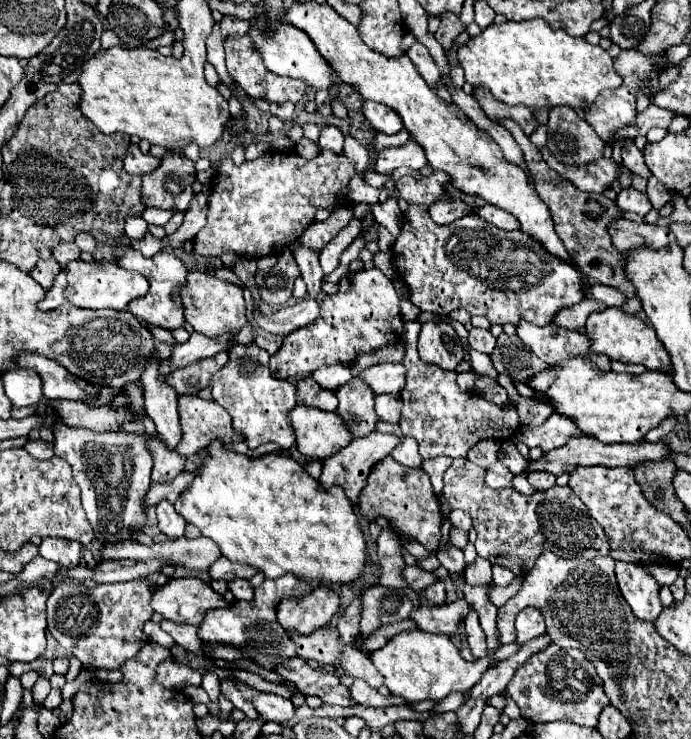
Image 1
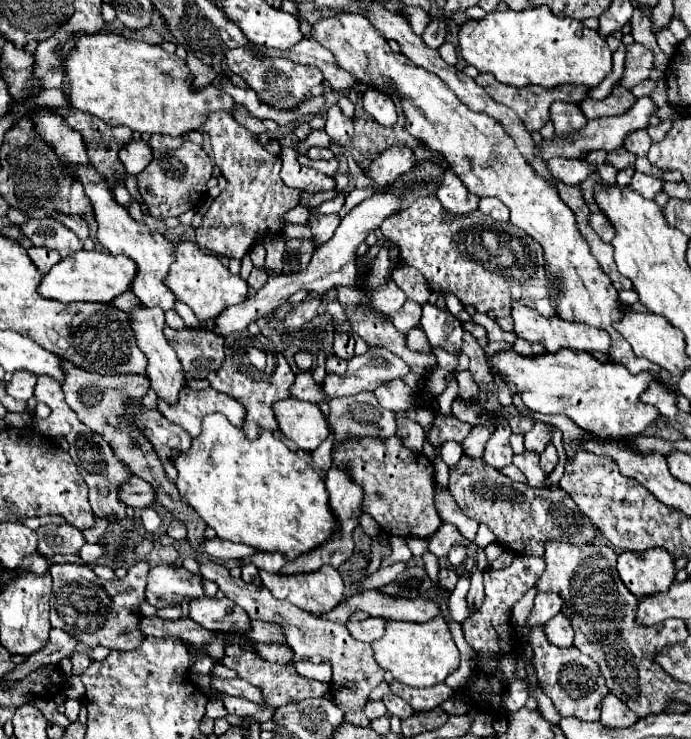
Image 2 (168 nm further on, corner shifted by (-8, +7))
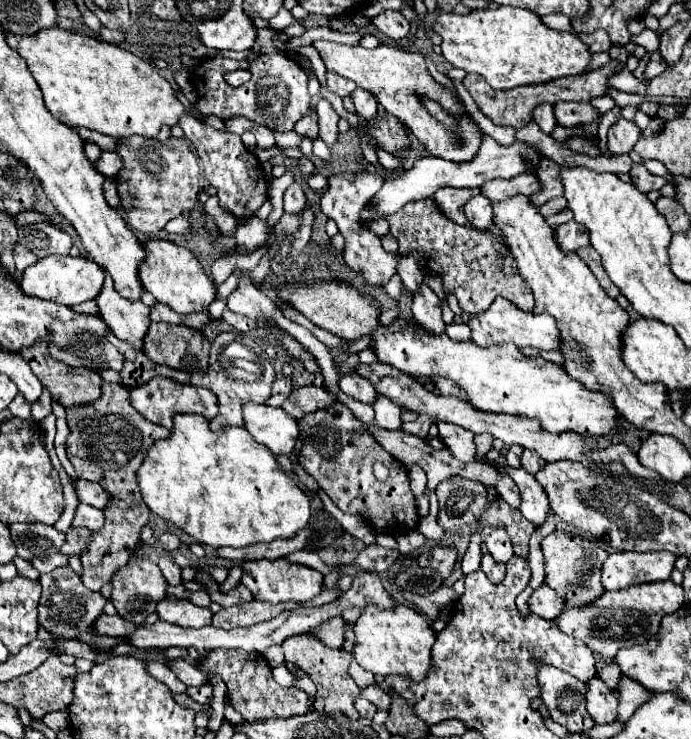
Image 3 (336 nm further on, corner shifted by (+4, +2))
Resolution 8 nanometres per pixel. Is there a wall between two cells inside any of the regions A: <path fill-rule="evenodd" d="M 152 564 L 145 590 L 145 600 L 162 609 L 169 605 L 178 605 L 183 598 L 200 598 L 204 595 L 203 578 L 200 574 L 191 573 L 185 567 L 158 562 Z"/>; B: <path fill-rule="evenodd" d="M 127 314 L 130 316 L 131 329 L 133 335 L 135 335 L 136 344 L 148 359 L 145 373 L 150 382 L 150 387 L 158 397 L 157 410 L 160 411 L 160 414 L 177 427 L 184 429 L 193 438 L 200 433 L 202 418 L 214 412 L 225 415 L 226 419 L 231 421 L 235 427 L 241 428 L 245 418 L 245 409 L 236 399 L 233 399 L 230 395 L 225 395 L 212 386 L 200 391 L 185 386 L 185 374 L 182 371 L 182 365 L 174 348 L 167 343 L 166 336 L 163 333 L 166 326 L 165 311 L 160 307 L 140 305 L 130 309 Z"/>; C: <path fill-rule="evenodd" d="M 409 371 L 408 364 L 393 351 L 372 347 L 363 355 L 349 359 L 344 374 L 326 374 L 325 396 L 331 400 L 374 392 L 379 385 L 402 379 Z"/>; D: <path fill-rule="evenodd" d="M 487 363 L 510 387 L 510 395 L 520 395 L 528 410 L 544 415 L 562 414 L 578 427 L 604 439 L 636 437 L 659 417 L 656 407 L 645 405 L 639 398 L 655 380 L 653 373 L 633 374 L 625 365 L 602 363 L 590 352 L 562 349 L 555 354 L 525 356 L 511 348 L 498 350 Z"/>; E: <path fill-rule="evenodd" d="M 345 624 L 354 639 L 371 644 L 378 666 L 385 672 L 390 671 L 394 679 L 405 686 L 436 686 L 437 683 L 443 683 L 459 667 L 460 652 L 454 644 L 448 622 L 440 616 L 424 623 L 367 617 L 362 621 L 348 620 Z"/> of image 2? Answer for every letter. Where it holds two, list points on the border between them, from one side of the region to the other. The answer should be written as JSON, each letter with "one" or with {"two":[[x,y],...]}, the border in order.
{"A":"one","B":{"two":[[185,386],[179,391],[175,402],[170,403],[158,397]]},"C":"one","D":"one","E":{"two":[[387,619],[385,630],[371,644]]}}

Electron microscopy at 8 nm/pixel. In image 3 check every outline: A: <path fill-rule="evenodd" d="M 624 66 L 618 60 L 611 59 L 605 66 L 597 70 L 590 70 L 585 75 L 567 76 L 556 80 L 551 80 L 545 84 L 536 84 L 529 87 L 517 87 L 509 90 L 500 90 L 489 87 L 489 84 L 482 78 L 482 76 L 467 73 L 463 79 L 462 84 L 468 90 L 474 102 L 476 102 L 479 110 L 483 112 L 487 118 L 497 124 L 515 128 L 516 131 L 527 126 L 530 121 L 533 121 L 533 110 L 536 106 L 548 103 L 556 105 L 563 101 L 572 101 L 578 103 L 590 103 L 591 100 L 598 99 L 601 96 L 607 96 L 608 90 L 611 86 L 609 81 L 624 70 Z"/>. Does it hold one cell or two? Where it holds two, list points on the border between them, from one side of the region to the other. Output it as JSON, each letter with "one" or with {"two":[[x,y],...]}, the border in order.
{"A":"one"}

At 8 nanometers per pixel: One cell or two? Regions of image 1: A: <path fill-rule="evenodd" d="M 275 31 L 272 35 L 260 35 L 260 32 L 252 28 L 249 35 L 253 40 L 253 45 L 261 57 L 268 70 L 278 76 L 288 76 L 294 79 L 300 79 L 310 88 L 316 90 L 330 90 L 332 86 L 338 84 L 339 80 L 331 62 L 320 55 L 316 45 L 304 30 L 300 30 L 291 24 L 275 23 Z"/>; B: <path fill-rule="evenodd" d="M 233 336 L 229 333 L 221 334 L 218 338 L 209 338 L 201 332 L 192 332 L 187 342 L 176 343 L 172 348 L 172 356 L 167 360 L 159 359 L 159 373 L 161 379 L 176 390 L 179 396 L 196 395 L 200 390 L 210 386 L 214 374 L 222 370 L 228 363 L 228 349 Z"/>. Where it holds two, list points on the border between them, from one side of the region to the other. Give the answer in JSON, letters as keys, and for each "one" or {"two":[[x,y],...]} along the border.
{"A":"one","B":{"two":[[227,350],[218,351],[209,357],[204,357],[173,369],[166,378]]}}

